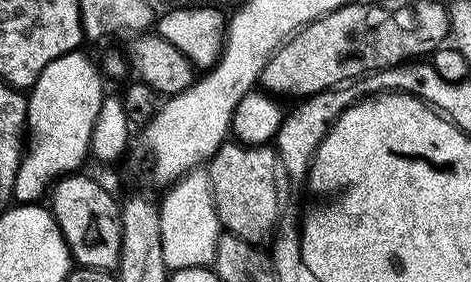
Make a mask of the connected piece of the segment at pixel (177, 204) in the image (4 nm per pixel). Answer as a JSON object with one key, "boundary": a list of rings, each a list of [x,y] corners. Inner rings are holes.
{"boundary":[[[183,177],[172,182],[167,191],[167,196],[163,199],[163,204],[158,204],[157,214],[161,225],[161,245],[163,246],[163,256],[168,261],[183,259],[179,261],[207,261],[212,258],[213,245],[218,244],[221,238],[221,224],[219,215],[215,212],[215,194],[211,191],[210,178],[191,179]]]}

